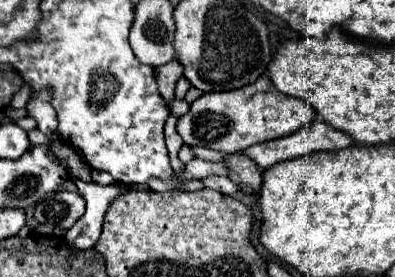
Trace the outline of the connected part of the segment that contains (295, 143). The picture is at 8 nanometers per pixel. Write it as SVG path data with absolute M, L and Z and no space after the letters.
M316 119L314 123L304 125L302 129L286 137L271 140L262 145L252 145L250 149L244 149L242 155L252 159L262 171L266 171L268 167L280 161L296 159L296 157L310 155L314 151L324 151L324 149L336 151L336 149L350 147L352 143L354 141L346 133Z

